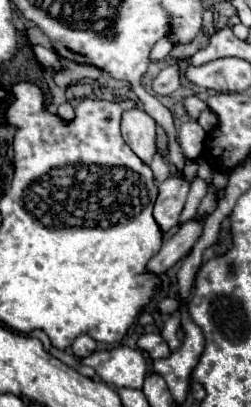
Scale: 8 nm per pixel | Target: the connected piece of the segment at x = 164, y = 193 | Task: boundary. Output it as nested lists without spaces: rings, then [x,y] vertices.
[[[186,159],[180,175],[170,177],[158,185],[160,193],[158,193],[158,201],[154,205],[154,219],[158,221],[158,225],[164,233],[170,231],[170,227],[174,227],[178,223],[186,195],[190,191],[190,181],[196,175],[198,175],[198,163],[192,159]]]

